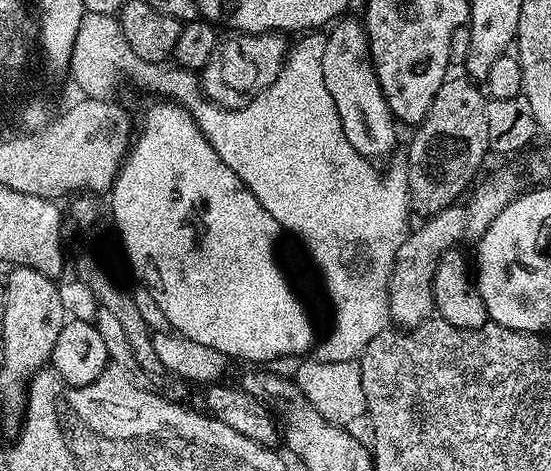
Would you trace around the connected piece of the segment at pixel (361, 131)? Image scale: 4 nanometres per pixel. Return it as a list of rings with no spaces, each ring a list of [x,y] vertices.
[[[324,54],[322,56],[322,80],[326,80],[326,88],[334,100],[334,108],[338,108],[338,120],[342,120],[342,132],[346,132],[346,138],[350,144],[364,158],[379,160],[383,154],[388,154],[396,146],[397,119],[392,117],[392,109],[388,107],[386,96],[378,84],[376,66],[372,63],[370,54],[352,54],[348,60],[348,54]]]

